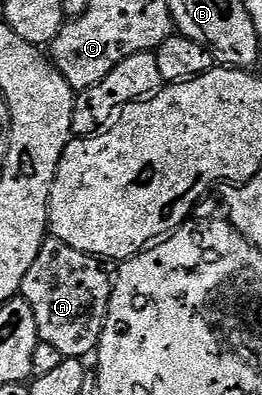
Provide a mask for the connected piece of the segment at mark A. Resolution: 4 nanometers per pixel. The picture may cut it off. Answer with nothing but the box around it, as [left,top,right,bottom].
[19,238,113,358]

